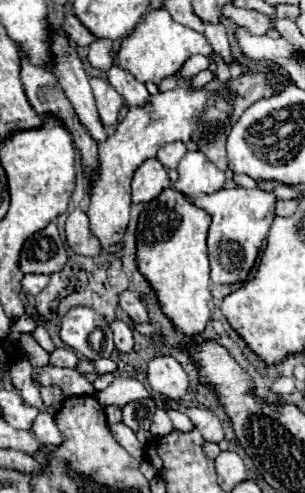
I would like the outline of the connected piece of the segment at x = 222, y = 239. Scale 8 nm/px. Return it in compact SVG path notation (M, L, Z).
M222 188L204 198L196 198L194 204L212 216L208 232L208 256L210 256L210 280L214 284L244 282L254 268L260 246L266 240L272 224L272 212L276 196L264 188Z

